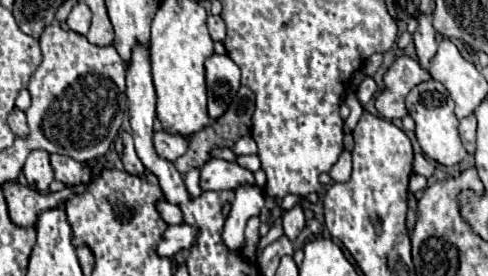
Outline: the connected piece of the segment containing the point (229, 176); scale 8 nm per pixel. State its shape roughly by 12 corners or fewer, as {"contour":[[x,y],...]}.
{"contour":[[211,157],[201,167],[203,191],[255,187],[249,169]]}

